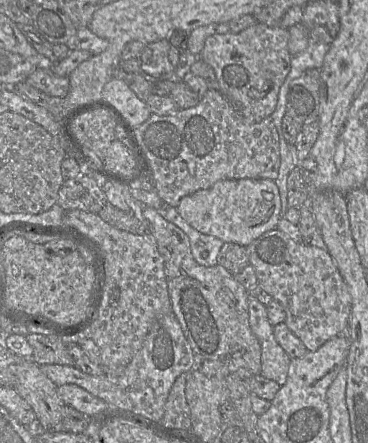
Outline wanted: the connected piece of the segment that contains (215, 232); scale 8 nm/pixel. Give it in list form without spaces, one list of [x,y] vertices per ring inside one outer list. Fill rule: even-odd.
[[[271,179],[219,180],[210,188],[183,197],[177,210],[197,231],[247,247],[264,233],[276,229],[281,219],[281,198],[278,186]]]

